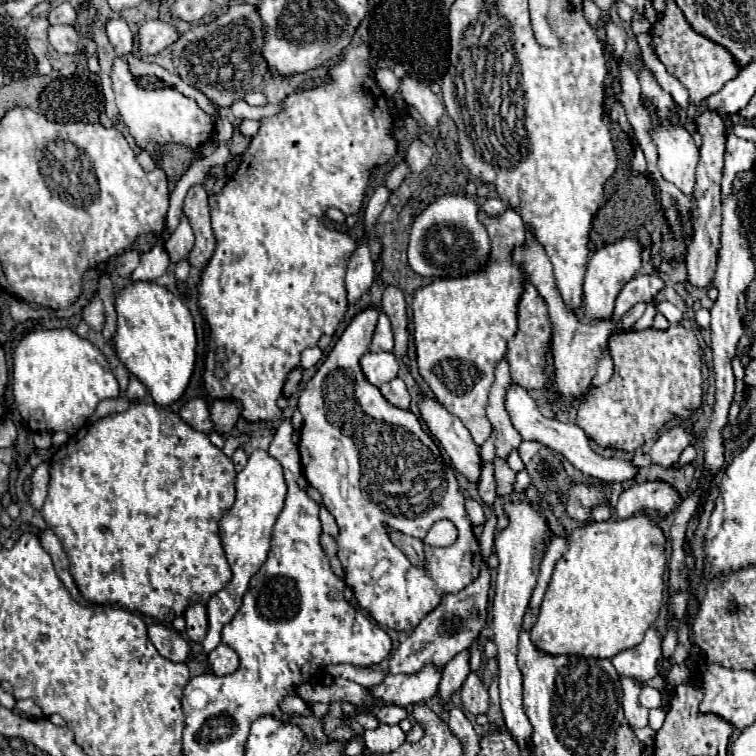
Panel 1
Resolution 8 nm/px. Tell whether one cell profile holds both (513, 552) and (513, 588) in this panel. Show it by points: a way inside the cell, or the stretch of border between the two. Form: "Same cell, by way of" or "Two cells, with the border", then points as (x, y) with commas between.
Same cell, by way of (512, 569)

